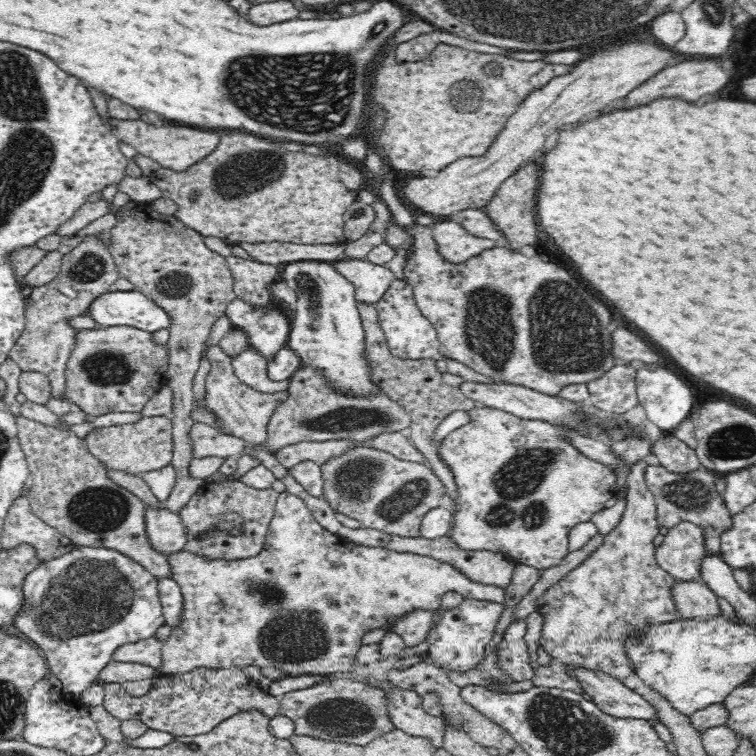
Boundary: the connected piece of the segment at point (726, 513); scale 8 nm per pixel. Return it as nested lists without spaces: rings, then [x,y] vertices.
[[[648,465],[645,480],[648,489],[656,501],[656,518],[660,526],[670,528],[678,526],[680,522],[691,522],[701,529],[712,528],[720,536],[734,528],[732,511],[725,505],[720,492],[714,489],[714,476],[712,469],[698,465],[692,472],[669,472],[662,465]]]

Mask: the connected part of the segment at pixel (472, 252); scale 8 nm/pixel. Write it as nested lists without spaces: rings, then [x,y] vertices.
[[[449,219],[433,225],[433,237],[438,254],[452,264],[468,262],[484,250],[494,248],[498,243],[486,238],[468,234],[455,220]]]

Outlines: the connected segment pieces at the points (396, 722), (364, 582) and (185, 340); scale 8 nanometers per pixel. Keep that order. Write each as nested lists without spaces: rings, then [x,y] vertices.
[[[364,677],[364,685],[380,689],[385,695],[385,707],[394,729],[412,737],[426,737],[434,746],[443,746],[443,716],[432,716],[422,707],[422,696],[414,690],[401,690],[389,679]]]
[[[287,491],[279,494],[274,516],[271,518],[265,536],[264,548],[262,548],[262,551],[257,556],[238,561],[204,561],[198,555],[180,552],[168,558],[170,565],[172,565],[172,571],[174,571],[172,578],[180,585],[180,589],[182,589],[182,596],[184,597],[184,622],[182,622],[182,626],[171,629],[168,640],[162,645],[161,665],[158,668],[159,673],[182,674],[190,672],[196,667],[244,668],[249,664],[255,664],[261,668],[265,666],[278,667],[285,676],[303,674],[329,675],[335,672],[346,672],[350,670],[355,661],[357,652],[361,647],[361,638],[366,632],[376,630],[376,628],[391,630],[392,626],[400,618],[404,618],[406,614],[410,614],[414,610],[423,610],[424,612],[436,610],[440,607],[443,594],[446,594],[448,591],[456,591],[468,598],[494,602],[503,602],[505,594],[505,589],[498,586],[488,586],[472,582],[453,566],[439,562],[431,557],[424,557],[413,553],[393,552],[384,548],[373,548],[372,546],[362,546],[352,543],[348,539],[322,527],[316,518],[314,518],[312,511],[306,506],[305,501]]]
[[[139,204],[134,213],[118,213],[123,219],[112,228],[111,255],[115,260],[117,270],[122,277],[126,277],[135,289],[143,292],[158,305],[162,306],[170,317],[172,326],[169,330],[167,342],[167,386],[172,389],[172,412],[168,418],[173,427],[173,458],[172,468],[176,470],[175,486],[170,498],[162,502],[163,506],[177,513],[189,500],[205,485],[205,480],[191,476],[188,466],[193,454],[193,441],[190,438],[191,429],[195,426],[193,411],[195,410],[194,378],[201,362],[204,339],[211,332],[214,321],[225,313],[231,300],[234,300],[234,275],[228,268],[226,257],[212,252],[202,240],[202,235],[185,224],[182,224],[173,214],[156,213],[150,204]]]

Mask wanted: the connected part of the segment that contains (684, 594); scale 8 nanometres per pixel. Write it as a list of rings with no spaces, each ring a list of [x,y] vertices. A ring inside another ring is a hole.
[[[675,579],[671,597],[678,614],[696,619],[711,619],[720,613],[716,593],[702,580]]]

